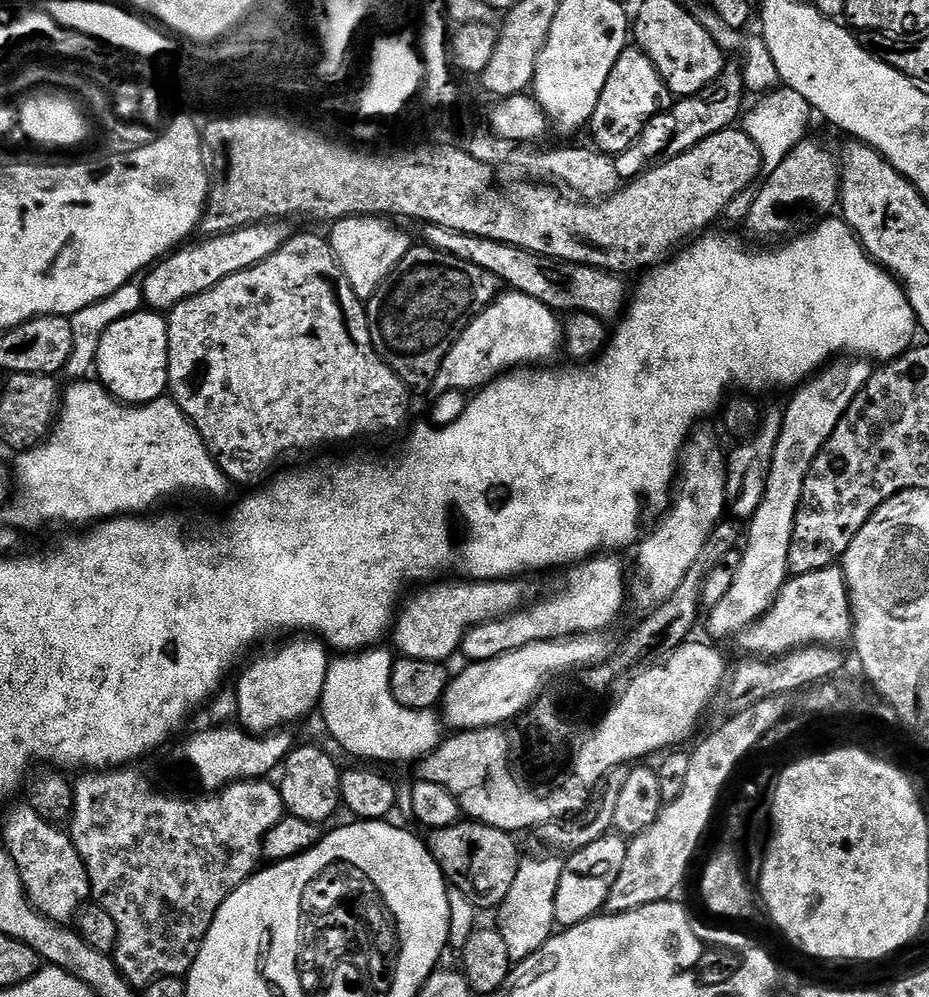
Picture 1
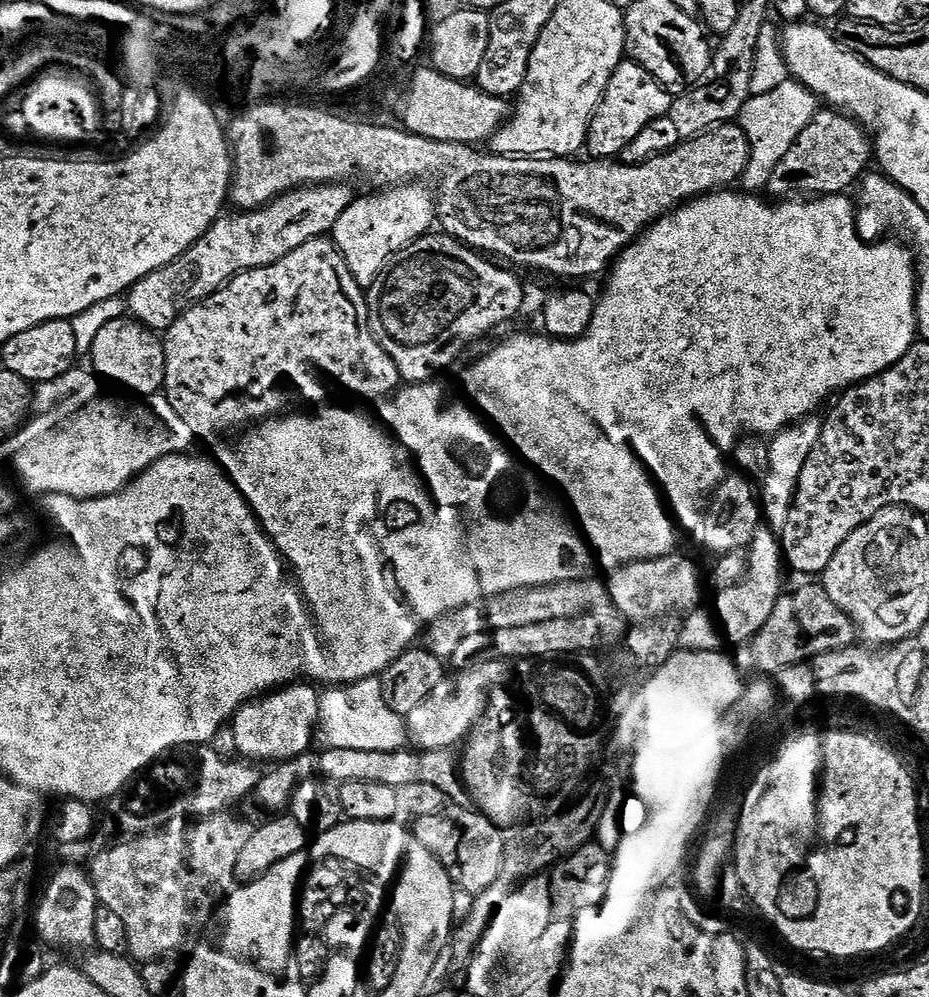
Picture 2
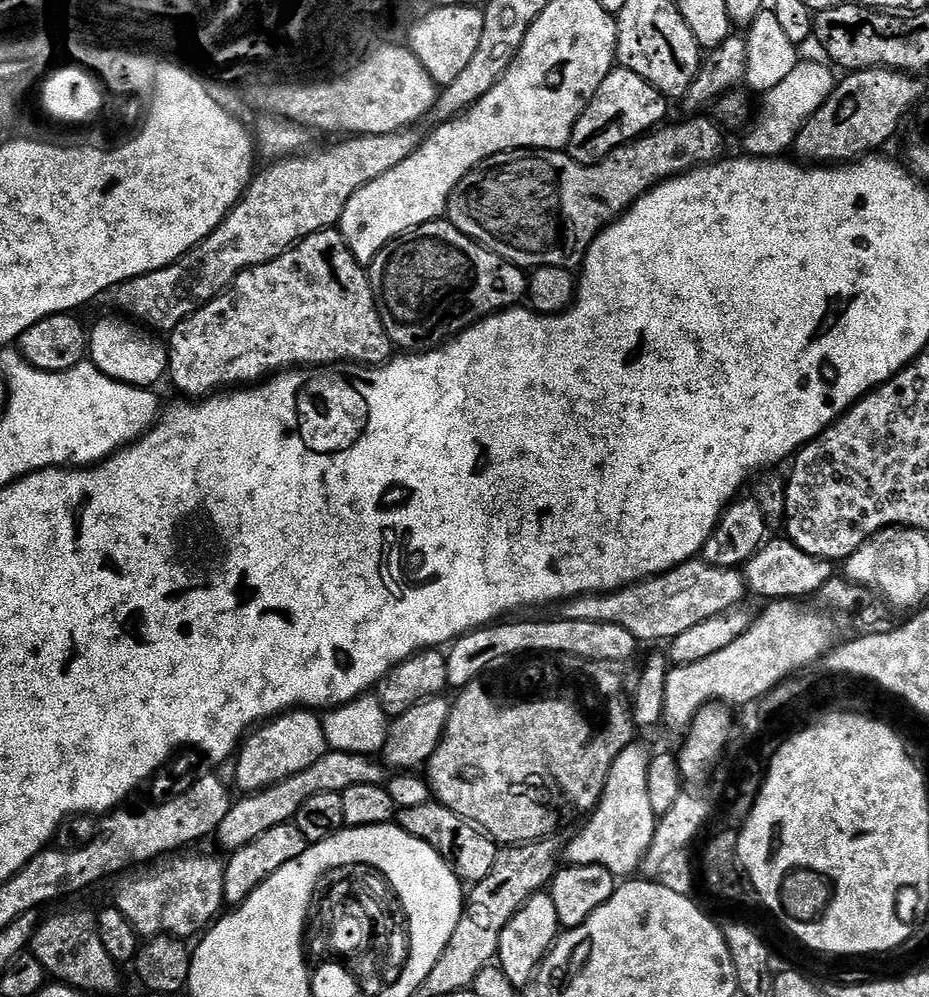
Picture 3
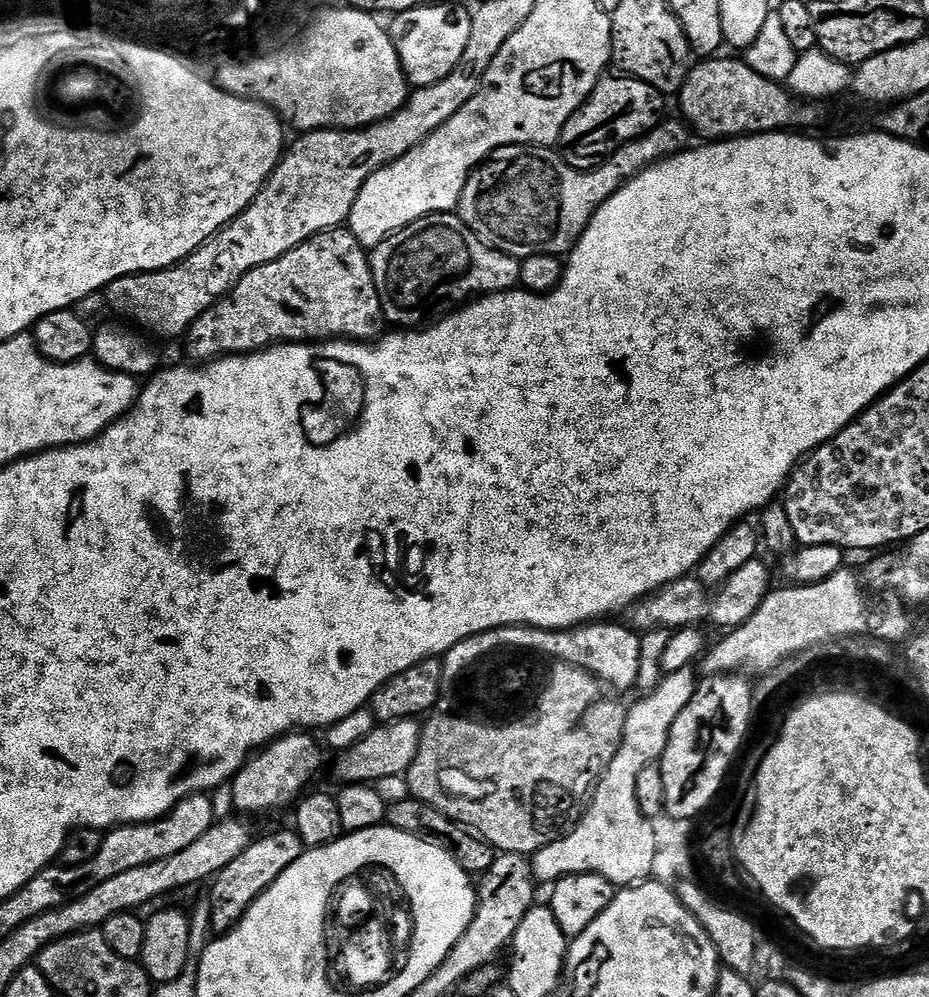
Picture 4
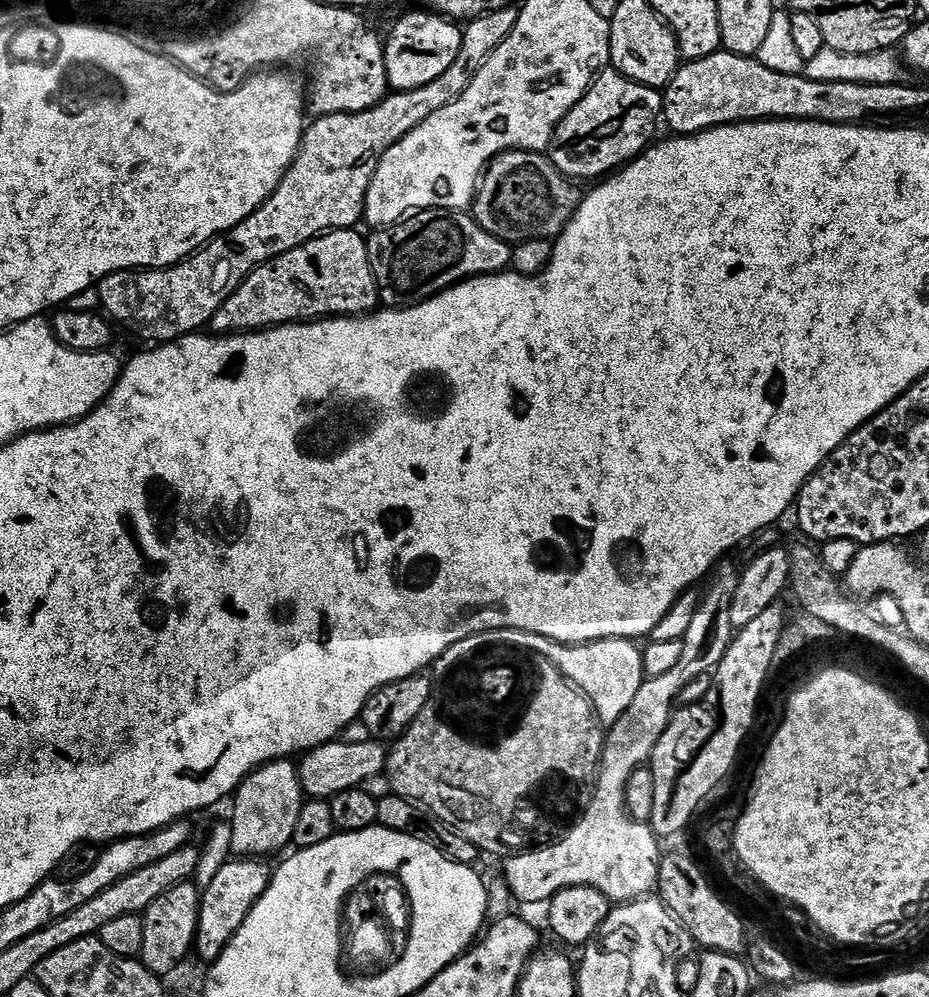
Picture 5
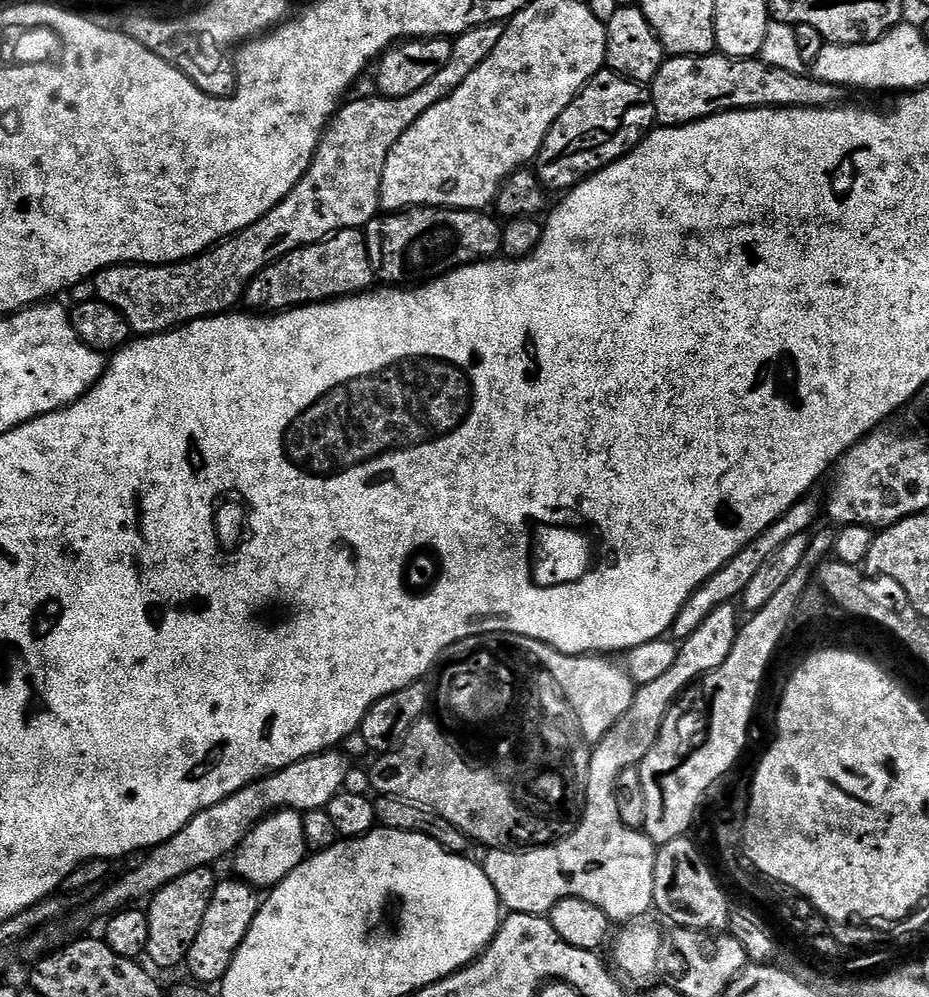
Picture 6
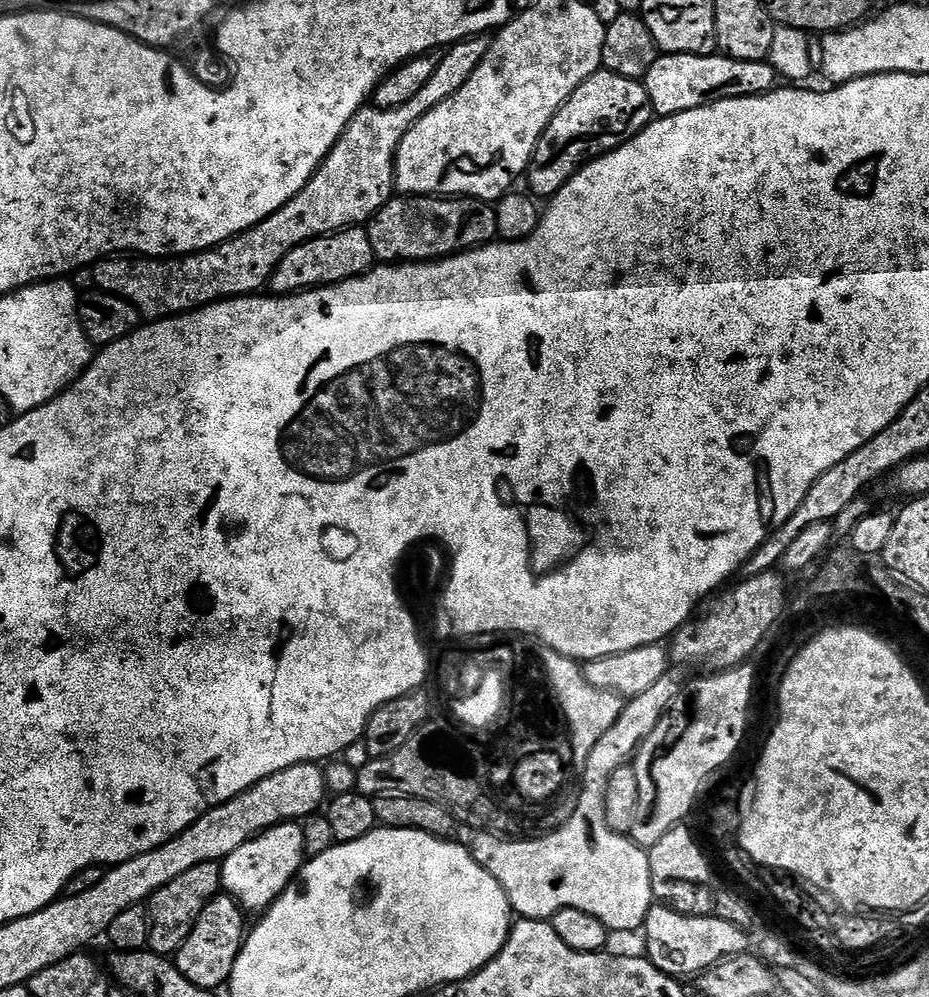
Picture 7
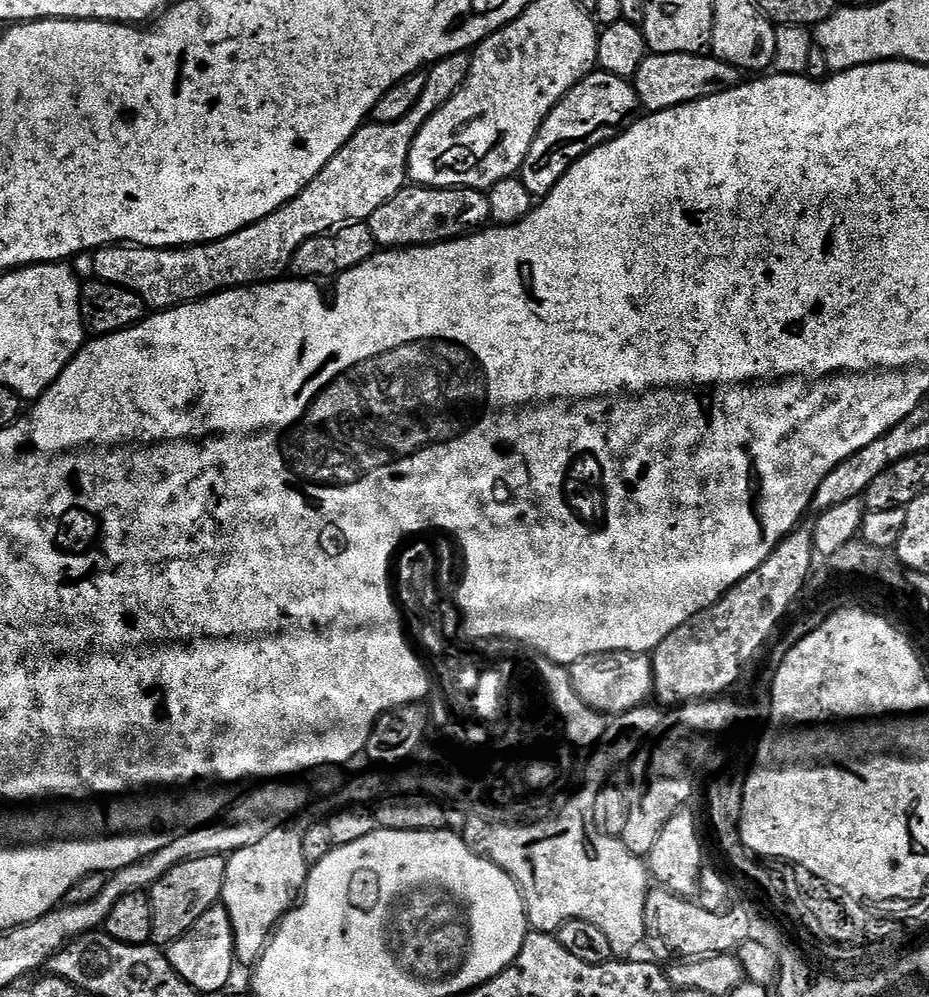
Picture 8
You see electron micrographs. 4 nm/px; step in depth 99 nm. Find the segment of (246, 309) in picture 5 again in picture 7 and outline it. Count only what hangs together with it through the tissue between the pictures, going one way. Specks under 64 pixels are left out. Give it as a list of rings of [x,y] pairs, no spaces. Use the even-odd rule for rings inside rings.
[[[349,226],[327,236],[315,236],[302,242],[272,271],[267,287],[277,296],[290,296],[293,292],[303,292],[309,288],[322,288],[326,284],[337,284],[355,276],[369,272],[377,263],[374,250],[370,246],[367,227]]]

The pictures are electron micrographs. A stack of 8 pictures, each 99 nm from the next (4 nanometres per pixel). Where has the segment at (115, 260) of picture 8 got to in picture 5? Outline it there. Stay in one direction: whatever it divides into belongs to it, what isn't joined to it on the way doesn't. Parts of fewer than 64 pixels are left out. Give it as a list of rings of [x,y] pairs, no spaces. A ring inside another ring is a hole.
[[[513,6],[471,17],[463,25],[462,50],[454,66],[450,66],[450,70],[444,71],[440,77],[434,78],[434,82],[418,86],[418,90],[393,91],[385,96],[382,102],[378,102],[378,106],[362,110],[358,114],[315,117],[304,129],[304,137],[292,167],[284,175],[272,197],[261,208],[254,210],[254,214],[250,214],[246,222],[234,226],[229,232],[205,244],[199,252],[193,252],[188,259],[172,264],[169,268],[145,268],[110,274],[98,285],[101,309],[117,325],[125,324],[134,335],[141,336],[144,340],[152,340],[148,342],[161,345],[169,340],[181,340],[183,336],[207,329],[214,314],[218,314],[222,302],[226,302],[226,298],[230,298],[230,294],[234,294],[234,290],[238,290],[238,286],[242,286],[244,279],[258,266],[302,246],[315,236],[332,232],[335,228],[355,229],[356,223],[364,220],[364,199],[374,178],[374,170],[378,170],[378,162],[382,162],[382,154],[386,154],[386,150],[390,150],[394,142],[406,138],[406,134],[410,134],[414,126],[422,126],[422,122],[426,122],[426,118],[430,118],[434,110],[442,110],[442,106],[463,94],[466,86],[470,86],[470,82],[478,74],[478,70],[482,70],[486,58],[490,58],[490,54],[494,54],[494,50],[502,46],[510,30],[514,30],[514,22],[518,22],[519,13],[520,8]]]

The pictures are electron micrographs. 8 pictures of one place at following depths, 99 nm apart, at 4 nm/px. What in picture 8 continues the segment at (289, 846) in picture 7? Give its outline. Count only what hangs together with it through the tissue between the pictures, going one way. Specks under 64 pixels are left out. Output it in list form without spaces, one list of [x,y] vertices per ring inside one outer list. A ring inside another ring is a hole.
[[[278,827],[266,838],[258,838],[258,842],[227,857],[222,903],[230,914],[236,959],[241,965],[252,966],[260,959],[277,924],[296,907],[308,881],[310,865],[306,854],[302,854],[300,832],[290,829]]]

